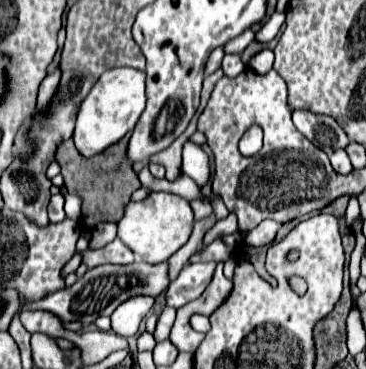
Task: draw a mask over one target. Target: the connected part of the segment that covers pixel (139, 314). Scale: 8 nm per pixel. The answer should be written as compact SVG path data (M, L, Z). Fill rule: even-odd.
M130 297L112 313L112 331L122 337L132 337L138 333L138 327L150 307L154 305L152 297Z

